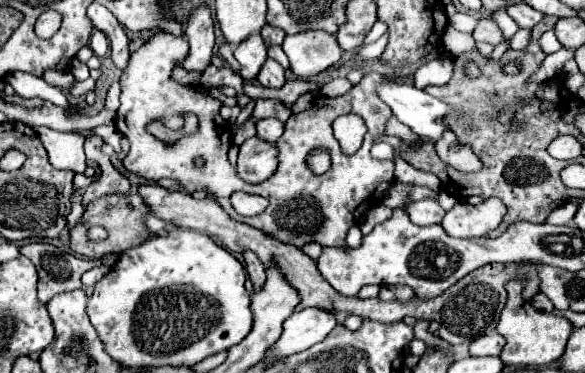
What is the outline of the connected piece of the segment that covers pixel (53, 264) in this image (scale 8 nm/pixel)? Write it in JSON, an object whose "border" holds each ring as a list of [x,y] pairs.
{"border":[[[40,242],[22,246],[20,254],[30,258],[38,270],[38,298],[44,304],[48,304],[56,294],[80,288],[82,274],[94,266],[100,266],[100,260],[82,260],[72,252],[62,252],[52,244]]]}

